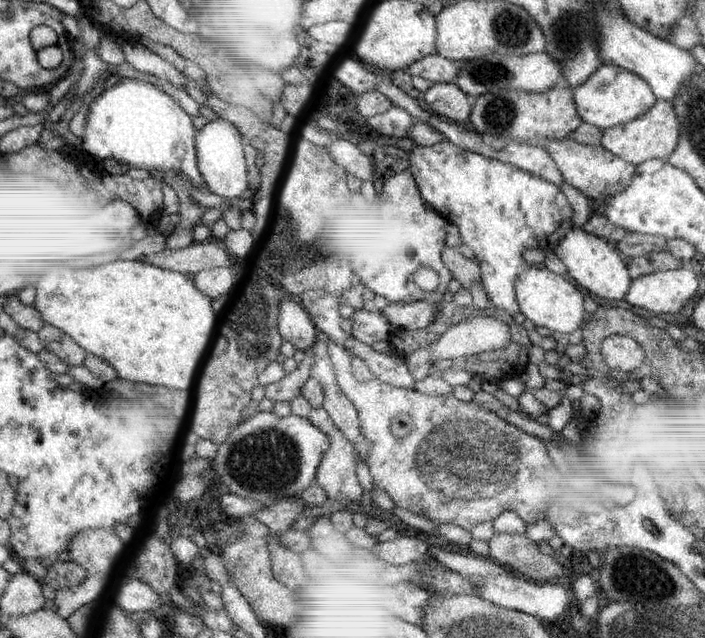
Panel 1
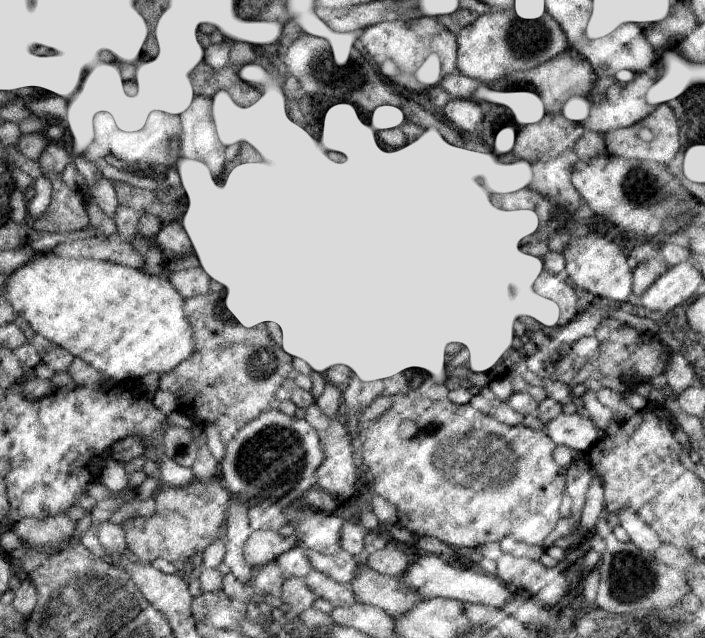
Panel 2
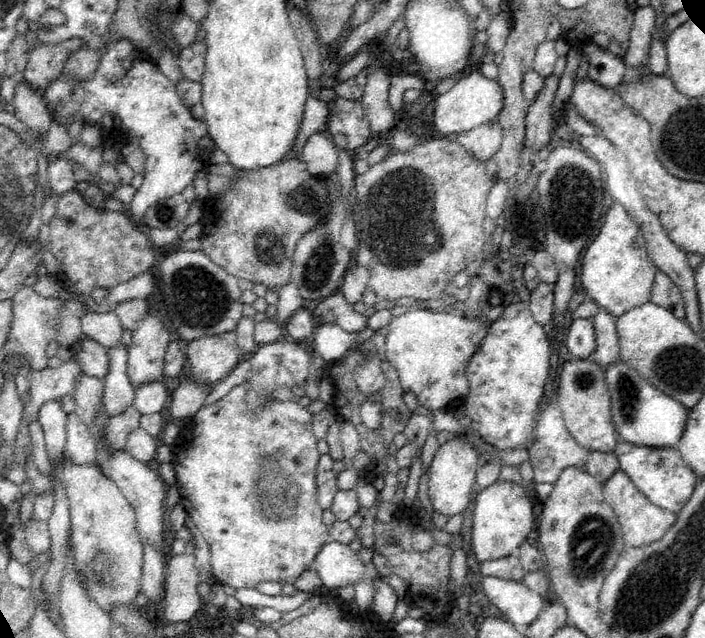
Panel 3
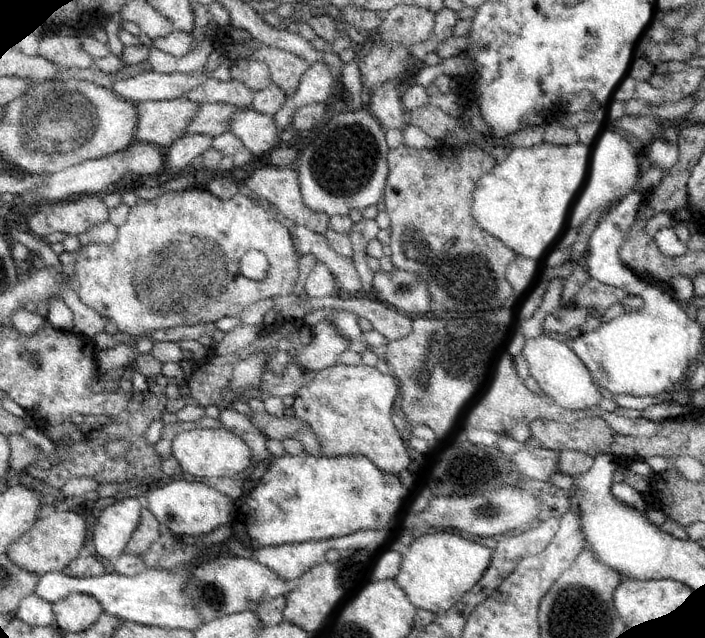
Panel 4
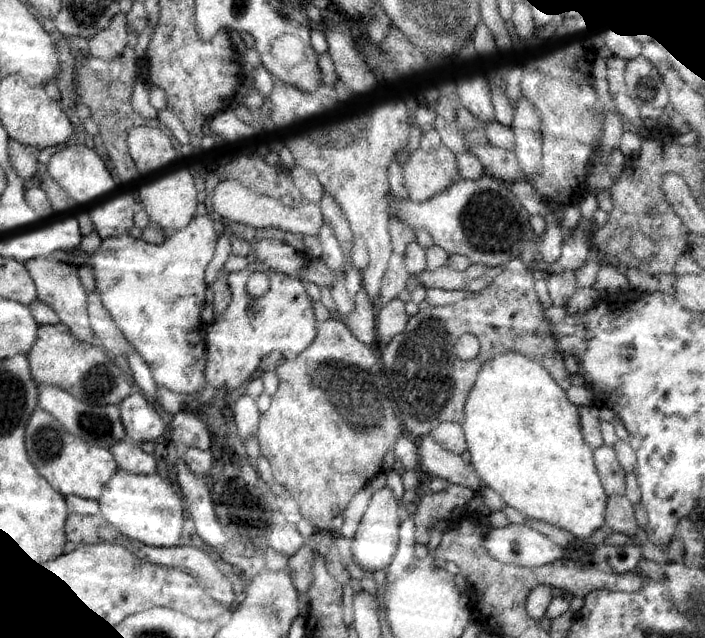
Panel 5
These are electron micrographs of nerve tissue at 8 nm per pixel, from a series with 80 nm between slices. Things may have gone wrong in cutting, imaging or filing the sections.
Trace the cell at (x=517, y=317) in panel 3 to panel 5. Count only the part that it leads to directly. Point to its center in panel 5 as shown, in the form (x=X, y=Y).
(x=155, y=295)

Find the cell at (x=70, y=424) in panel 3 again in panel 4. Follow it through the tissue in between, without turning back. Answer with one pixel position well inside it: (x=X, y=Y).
(x=153, y=85)

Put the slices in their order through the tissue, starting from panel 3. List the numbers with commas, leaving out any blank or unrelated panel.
3, 2, 4, 1, 5

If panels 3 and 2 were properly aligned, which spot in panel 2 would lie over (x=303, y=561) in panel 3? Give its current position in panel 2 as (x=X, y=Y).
(x=554, y=462)

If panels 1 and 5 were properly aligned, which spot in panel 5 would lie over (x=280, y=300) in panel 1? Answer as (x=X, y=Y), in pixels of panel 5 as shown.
(x=388, y=347)

